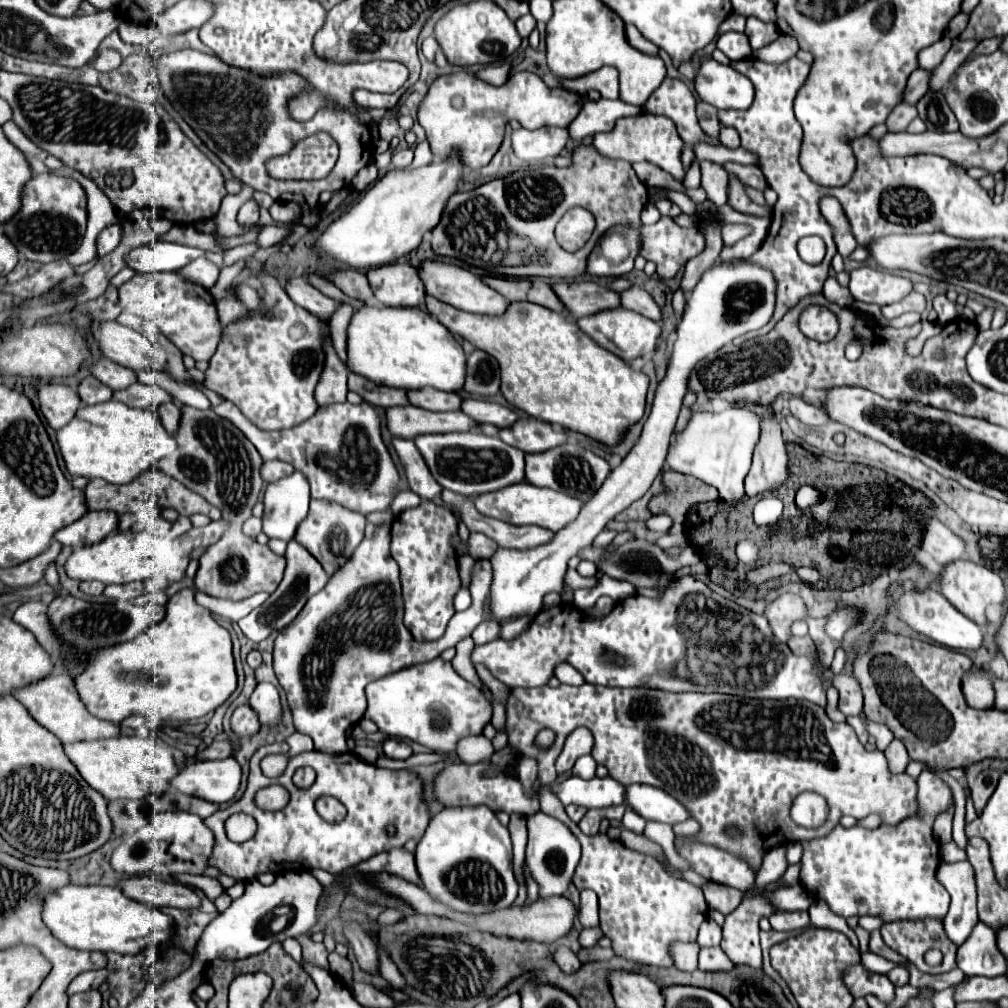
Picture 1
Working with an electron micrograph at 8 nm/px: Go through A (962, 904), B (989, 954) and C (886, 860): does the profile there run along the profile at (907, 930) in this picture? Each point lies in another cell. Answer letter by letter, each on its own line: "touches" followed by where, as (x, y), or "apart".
A: touches (946, 935)
B: touches (955, 956)
C: touches (914, 920)

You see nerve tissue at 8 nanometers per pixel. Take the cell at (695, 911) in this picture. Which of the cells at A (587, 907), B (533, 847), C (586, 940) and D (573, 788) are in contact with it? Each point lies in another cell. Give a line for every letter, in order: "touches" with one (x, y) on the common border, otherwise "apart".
A: touches (598, 901)
B: touches (571, 833)
C: touches (602, 931)
D: touches (556, 797)

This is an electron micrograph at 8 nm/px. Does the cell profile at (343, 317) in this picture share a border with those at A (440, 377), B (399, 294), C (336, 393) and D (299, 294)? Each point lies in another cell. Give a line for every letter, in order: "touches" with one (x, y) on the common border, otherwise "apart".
A: touches (346, 337)
B: apart
C: touches (335, 351)
D: touches (334, 312)

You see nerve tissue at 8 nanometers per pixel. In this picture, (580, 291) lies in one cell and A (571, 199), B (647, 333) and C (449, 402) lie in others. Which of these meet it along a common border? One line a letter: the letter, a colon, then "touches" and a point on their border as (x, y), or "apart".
A: touches (565, 279)
B: touches (598, 312)
C: apart

